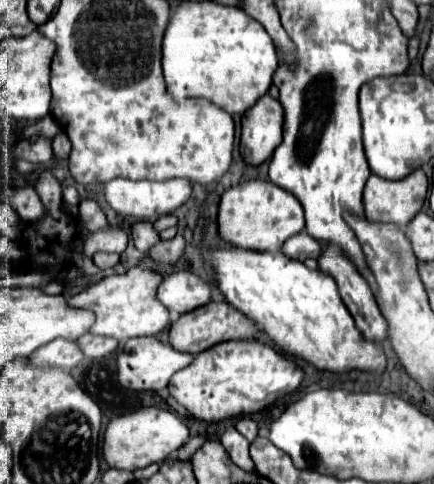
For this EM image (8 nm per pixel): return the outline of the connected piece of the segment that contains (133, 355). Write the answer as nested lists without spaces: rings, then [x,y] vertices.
[[[156,337],[128,339],[116,361],[118,363],[118,383],[124,389],[132,389],[132,391],[162,391],[168,385],[170,377],[176,371],[190,365],[192,359],[194,359],[194,355],[180,353],[180,351],[172,349],[168,343],[160,343]]]

